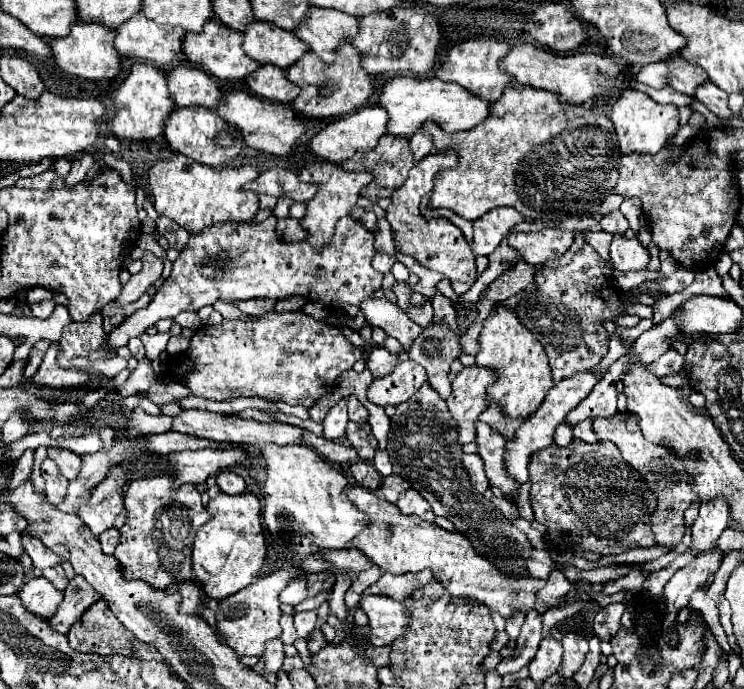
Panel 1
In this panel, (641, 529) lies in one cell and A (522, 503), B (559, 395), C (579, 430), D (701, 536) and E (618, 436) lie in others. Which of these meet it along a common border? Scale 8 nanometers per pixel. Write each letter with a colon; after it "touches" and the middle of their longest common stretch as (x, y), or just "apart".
A: touches (530, 500)
B: touches (533, 456)
C: touches (585, 442)
D: apart
E: touches (643, 481)

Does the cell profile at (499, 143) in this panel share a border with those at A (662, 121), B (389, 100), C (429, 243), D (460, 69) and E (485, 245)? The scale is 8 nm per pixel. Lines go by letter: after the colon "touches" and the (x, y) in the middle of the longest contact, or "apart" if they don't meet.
A: touches (617, 147)
B: touches (456, 131)
C: touches (444, 169)
D: touches (501, 94)
E: touches (489, 211)

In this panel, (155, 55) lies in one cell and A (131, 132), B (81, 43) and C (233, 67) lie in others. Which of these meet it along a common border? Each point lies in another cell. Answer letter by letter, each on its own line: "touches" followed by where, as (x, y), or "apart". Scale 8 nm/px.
A: touches (152, 63)
B: touches (114, 45)
C: touches (182, 49)

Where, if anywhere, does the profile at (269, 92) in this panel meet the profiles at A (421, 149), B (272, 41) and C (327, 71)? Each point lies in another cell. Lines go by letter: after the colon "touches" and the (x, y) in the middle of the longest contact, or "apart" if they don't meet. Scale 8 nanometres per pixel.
A: apart
B: touches (273, 64)
C: touches (295, 83)

